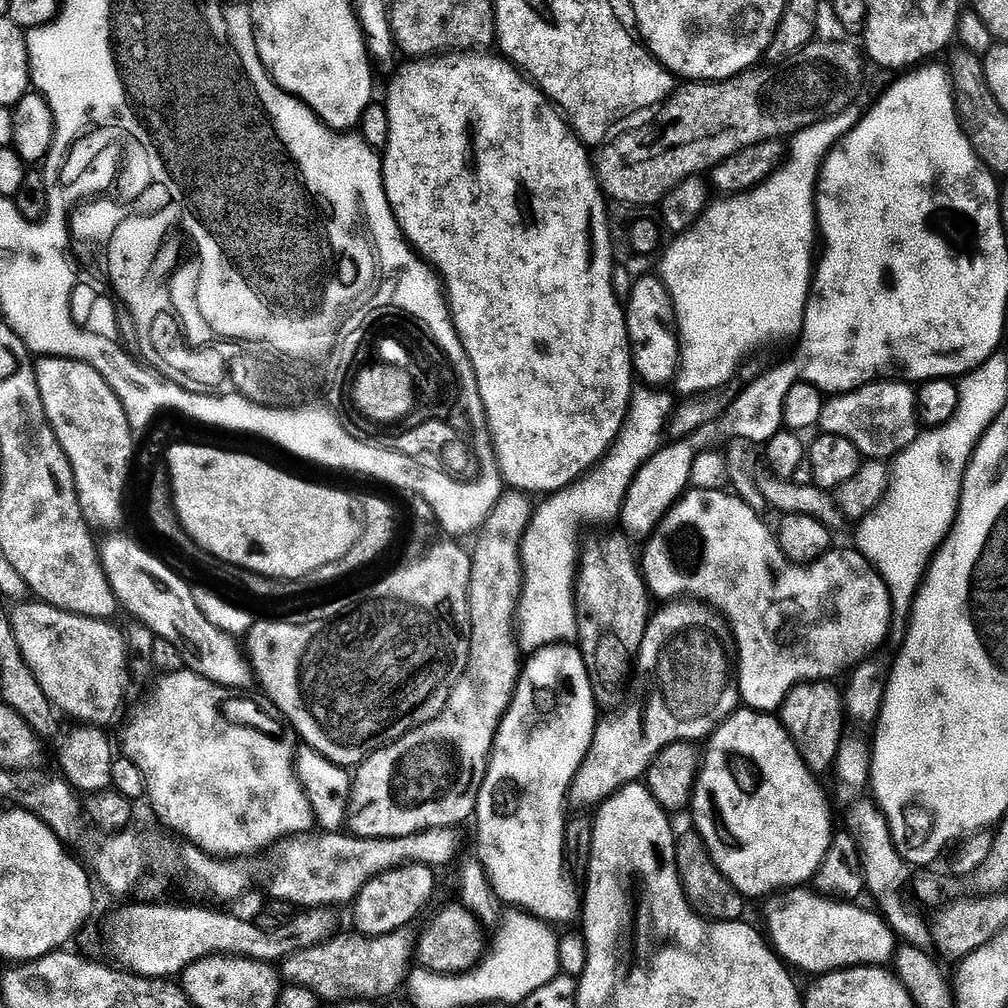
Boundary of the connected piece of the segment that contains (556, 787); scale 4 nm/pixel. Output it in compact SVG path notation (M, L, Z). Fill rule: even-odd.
M565 642L533 653L523 665L508 713L500 721L492 755L488 757L488 772L484 775L476 803L474 825L476 844L480 847L478 863L490 881L491 891L513 909L523 910L552 926L579 921L582 916L581 889L576 889L575 882L568 880L568 808L572 783L596 732L596 707L596 691L592 689L579 647Z

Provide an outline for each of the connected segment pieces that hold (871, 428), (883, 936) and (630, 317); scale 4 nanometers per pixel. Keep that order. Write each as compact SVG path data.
M877 382L862 386L853 392L841 392L833 395L824 405L820 428L827 435L846 438L846 442L854 442L861 457L867 458L869 461L891 461L900 453L905 452L922 434L917 389L908 382Z
M808 886L785 888L767 897L763 904L764 920L768 923L767 939L776 955L793 969L827 974L841 968L893 963L898 937L879 911L867 912L864 908L856 908L860 906L855 903L821 896Z
M659 275L644 276L635 281L632 293L626 299L626 319L628 321L628 341L632 344L632 367L635 375L640 376L645 385L668 386L676 380L680 368L680 337L676 326L676 308L670 294Z

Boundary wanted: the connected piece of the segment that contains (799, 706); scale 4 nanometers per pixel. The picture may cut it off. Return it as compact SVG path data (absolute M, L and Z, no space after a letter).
M809 682L794 689L778 710L778 719L790 734L802 762L813 774L833 771L846 725L841 691L828 682Z

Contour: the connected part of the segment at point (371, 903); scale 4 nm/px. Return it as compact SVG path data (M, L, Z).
M403 864L400 868L391 868L388 872L382 872L374 877L354 901L354 909L356 908L355 931L359 935L371 938L407 929L410 925L408 923L431 902L432 895L436 892L436 876L432 872L435 871L426 864Z

